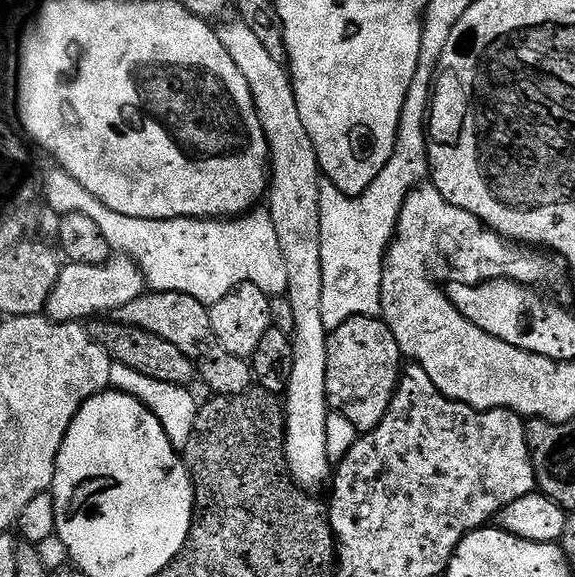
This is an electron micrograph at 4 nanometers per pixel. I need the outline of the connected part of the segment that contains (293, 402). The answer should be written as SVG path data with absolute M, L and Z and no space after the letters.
M241 21L226 23L217 28L220 45L236 61L236 69L244 73L248 89L252 89L260 125L270 146L268 168L268 212L275 226L277 240L287 269L287 287L284 296L292 303L296 317L293 333L294 361L292 377L284 392L286 408L286 464L294 482L307 493L317 492L317 487L327 486L332 475L332 462L328 455L326 401L326 348L327 330L324 325L324 269L320 257L320 189L324 182L318 168L316 145L300 121L296 106L294 84L285 66L272 61L268 49L258 40L256 33Z

